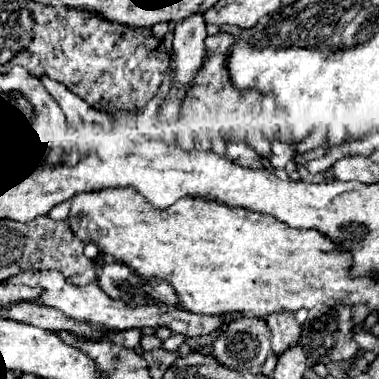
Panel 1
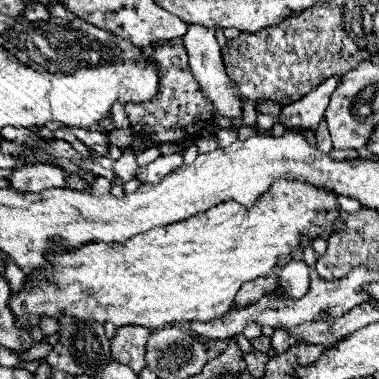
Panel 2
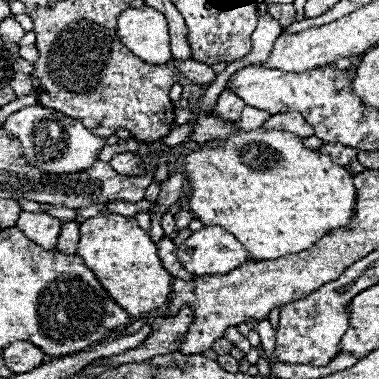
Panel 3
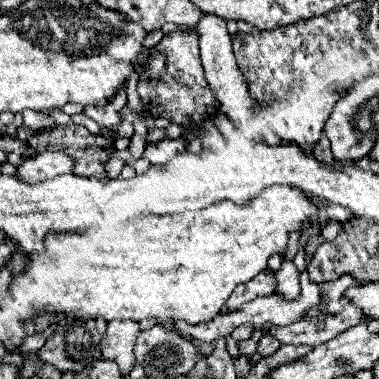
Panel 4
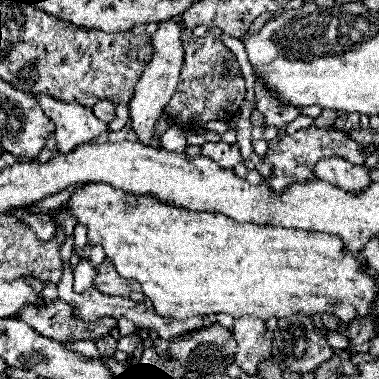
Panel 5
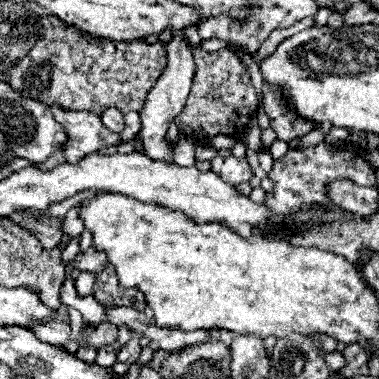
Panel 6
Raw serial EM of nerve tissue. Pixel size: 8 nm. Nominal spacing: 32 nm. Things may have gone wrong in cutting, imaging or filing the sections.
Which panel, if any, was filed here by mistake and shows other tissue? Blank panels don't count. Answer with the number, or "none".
3

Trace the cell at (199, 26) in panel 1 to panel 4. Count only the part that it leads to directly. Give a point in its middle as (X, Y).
(229, 87)

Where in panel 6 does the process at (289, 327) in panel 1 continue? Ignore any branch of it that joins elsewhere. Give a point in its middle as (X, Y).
(250, 364)

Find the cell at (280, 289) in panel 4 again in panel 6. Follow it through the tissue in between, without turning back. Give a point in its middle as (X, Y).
(86, 281)

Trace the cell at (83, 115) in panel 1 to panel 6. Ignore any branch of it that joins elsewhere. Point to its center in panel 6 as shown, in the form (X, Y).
(86, 135)

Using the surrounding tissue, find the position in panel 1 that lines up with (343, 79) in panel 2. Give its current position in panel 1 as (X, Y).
(42, 87)

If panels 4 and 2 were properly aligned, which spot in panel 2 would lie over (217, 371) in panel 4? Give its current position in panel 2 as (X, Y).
(232, 368)

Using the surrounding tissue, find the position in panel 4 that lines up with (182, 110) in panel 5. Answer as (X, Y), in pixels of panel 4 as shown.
(201, 107)

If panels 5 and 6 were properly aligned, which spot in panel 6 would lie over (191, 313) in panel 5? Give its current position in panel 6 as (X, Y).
(192, 326)

